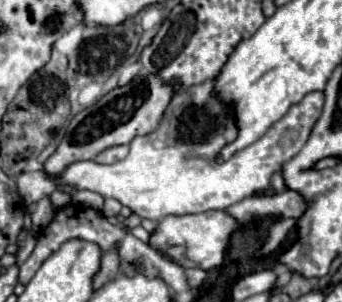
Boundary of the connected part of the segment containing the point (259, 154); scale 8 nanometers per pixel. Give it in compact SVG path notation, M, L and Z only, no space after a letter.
M213 78L213 80L207 80L203 84L189 86L183 92L177 92L167 106L159 128L155 128L151 134L137 136L135 140L131 140L129 154L123 160L113 162L113 164L97 164L93 160L85 160L79 164L71 164L71 168L67 168L57 178L43 176L43 170L25 172L17 180L19 196L23 198L25 204L35 204L43 196L49 196L57 188L57 184L71 184L77 190L99 192L103 198L117 198L123 206L129 206L133 212L139 212L139 216L149 218L149 220L157 220L157 222L171 216L171 214L181 216L181 214L195 214L195 212L207 212L207 210L225 210L225 208L233 206L235 202L241 202L243 198L253 196L255 192L267 190L271 186L271 176L275 172L281 172L283 164L287 160L291 160L293 156L297 156L301 152L301 148L305 146L315 122L321 116L323 102L325 102L323 92L307 94L299 104L295 104L287 112L285 118L281 118L277 124L273 124L265 132L263 138L253 142L249 148L235 152L229 160L219 162L217 158L219 158L223 146L227 146L229 142L233 142L237 138L237 118L235 118L235 110L231 106L231 102L223 102L217 98L215 78Z

